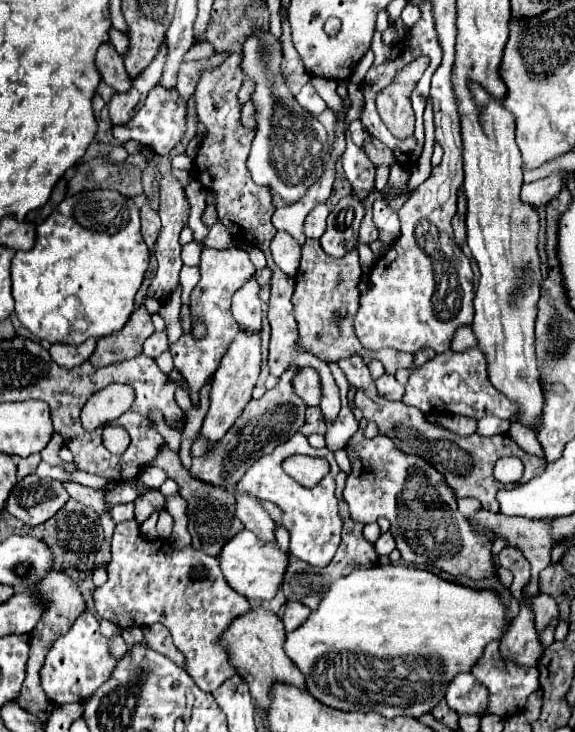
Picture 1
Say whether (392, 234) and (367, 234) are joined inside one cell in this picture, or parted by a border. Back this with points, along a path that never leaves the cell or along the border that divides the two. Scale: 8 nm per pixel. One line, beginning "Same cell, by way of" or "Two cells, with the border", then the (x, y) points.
Two cells, with the border (373, 199), (373, 221), (376, 225), (376, 228), (378, 229), (378, 232), (380, 232), (379, 239)

